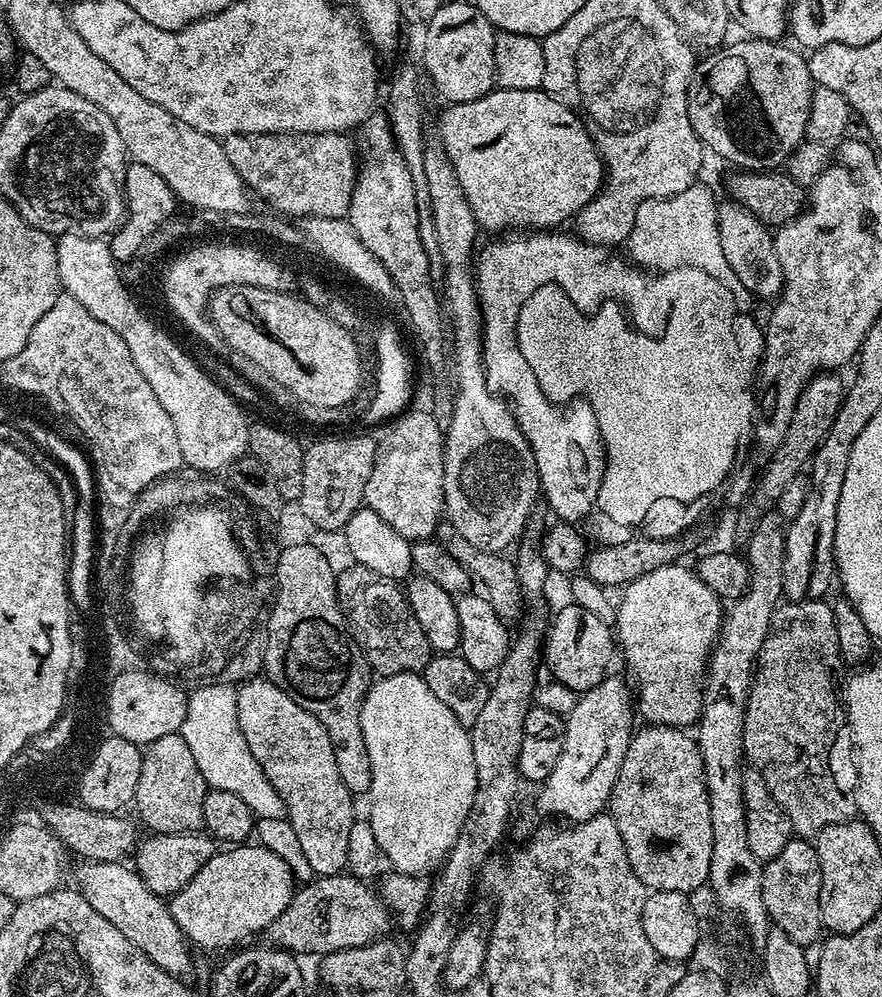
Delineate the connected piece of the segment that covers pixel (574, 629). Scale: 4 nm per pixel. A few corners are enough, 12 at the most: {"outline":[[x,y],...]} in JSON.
{"outline":[[573,602],[550,620],[542,649],[575,694],[609,675],[614,632]]}

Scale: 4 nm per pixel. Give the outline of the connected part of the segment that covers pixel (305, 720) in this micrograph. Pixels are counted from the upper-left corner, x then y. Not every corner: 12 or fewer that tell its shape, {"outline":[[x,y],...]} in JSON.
{"outline":[[267,678],[238,726],[316,876],[347,869],[354,794],[330,734]]}

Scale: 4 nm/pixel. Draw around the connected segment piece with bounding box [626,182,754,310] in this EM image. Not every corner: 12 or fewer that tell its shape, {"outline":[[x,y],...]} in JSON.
{"outline":[[703,182],[638,206],[626,241],[653,273],[697,268],[754,303],[718,236],[718,197]]}

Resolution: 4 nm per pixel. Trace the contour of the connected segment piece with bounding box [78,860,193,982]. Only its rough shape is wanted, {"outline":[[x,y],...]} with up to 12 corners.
{"outline":[[124,862],[85,863],[78,891],[146,958],[191,981],[193,949]]}

